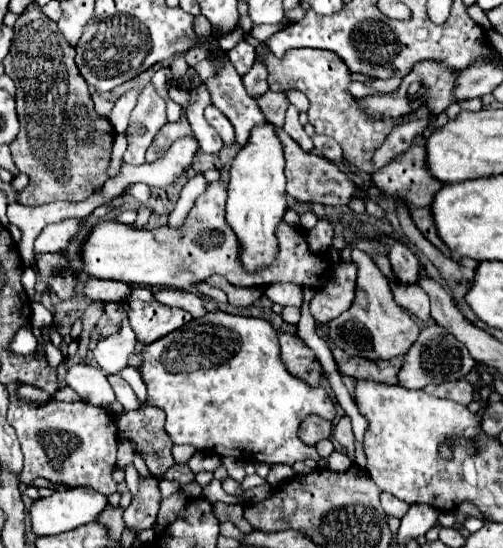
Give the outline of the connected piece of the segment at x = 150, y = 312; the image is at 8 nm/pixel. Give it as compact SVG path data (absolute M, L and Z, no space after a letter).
M138 287L130 293L130 297L126 297L124 309L128 313L130 327L144 345L154 343L174 329L180 329L192 319L192 315L184 309L166 307L154 301L154 293L146 287Z

